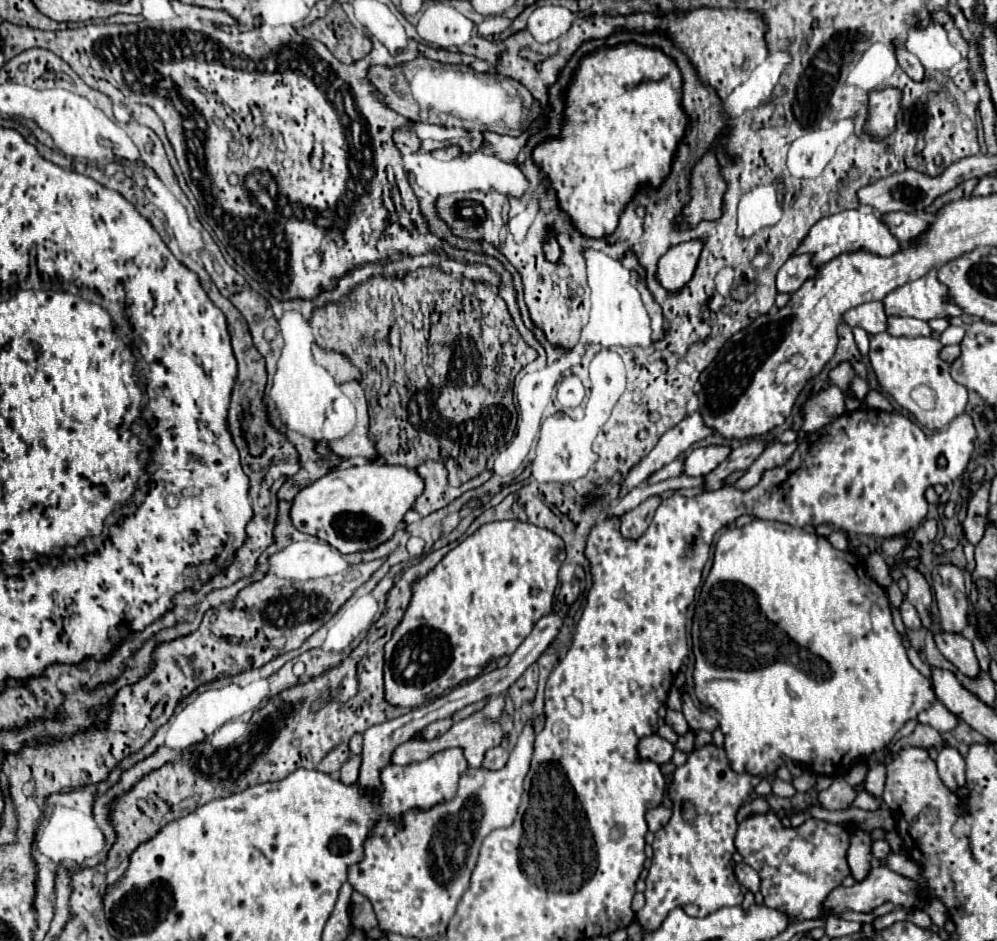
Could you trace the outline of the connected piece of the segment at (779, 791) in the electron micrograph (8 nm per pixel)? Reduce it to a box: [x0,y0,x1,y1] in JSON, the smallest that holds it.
[773,778,795,798]

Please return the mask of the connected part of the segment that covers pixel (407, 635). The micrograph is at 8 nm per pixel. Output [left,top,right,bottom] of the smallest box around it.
[383,520,565,708]

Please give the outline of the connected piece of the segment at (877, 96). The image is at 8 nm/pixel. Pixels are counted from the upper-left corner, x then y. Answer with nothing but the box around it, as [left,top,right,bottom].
[863,88,901,140]

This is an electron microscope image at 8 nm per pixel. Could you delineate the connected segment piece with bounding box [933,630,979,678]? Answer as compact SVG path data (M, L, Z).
M935 630L933 638L935 638L935 644L941 650L941 654L951 664L955 664L963 674L969 674L971 678L973 678L973 674L977 674L979 662L975 658L973 644L967 638L963 638L961 634L945 632L945 630Z

